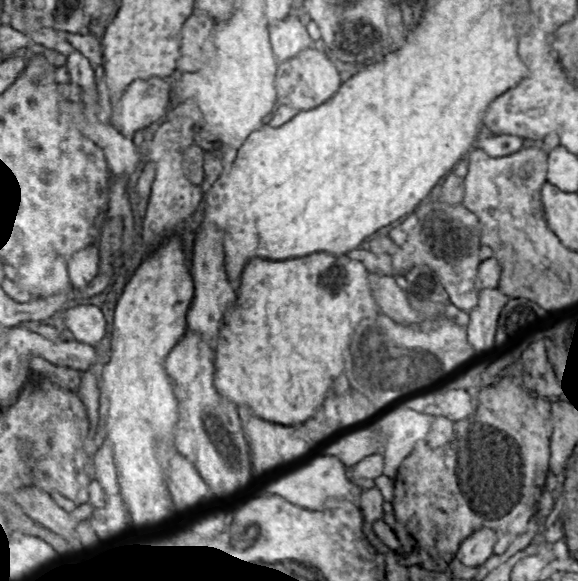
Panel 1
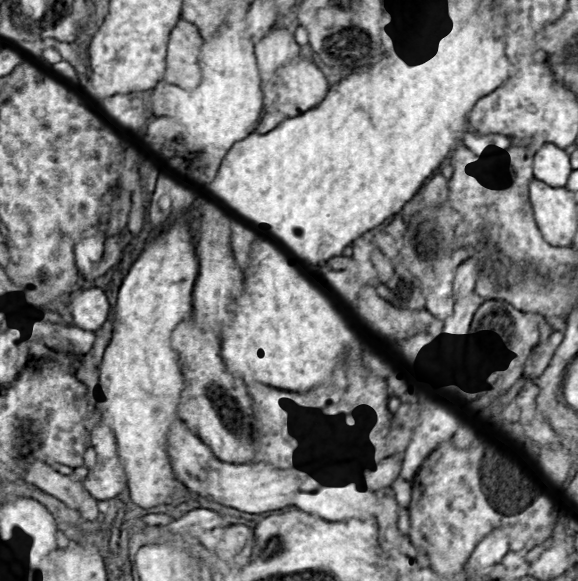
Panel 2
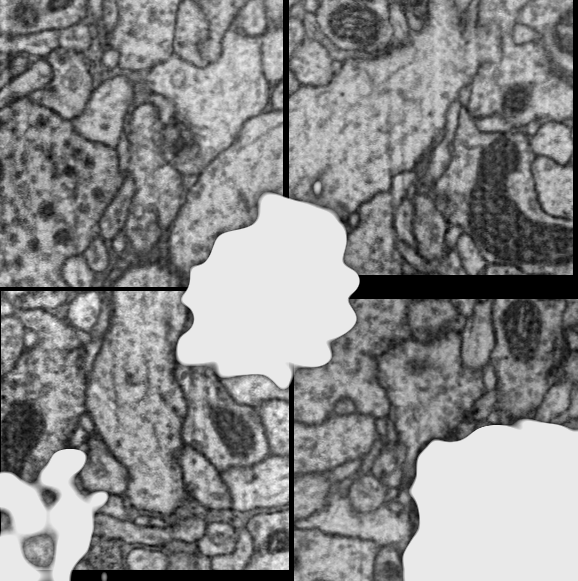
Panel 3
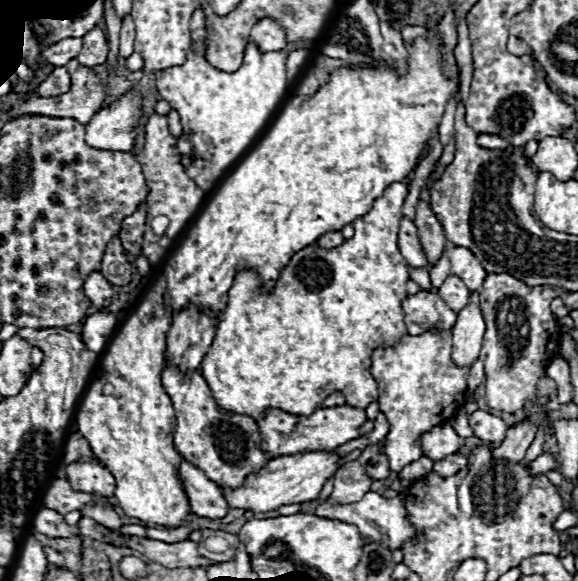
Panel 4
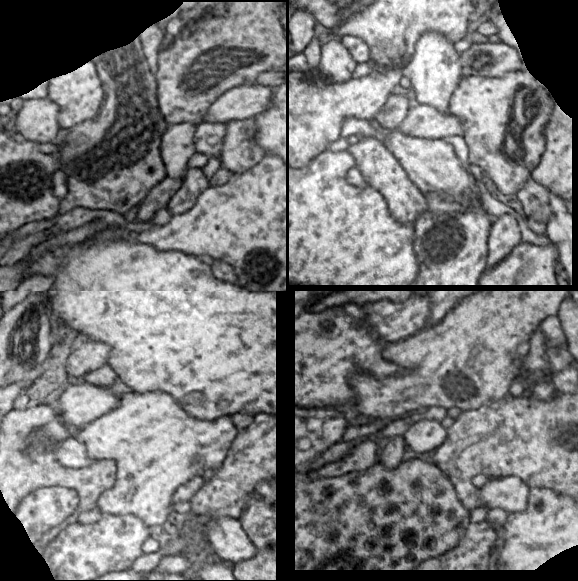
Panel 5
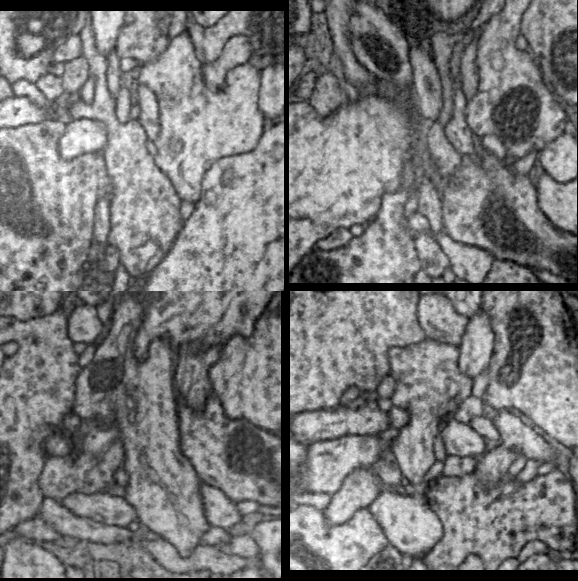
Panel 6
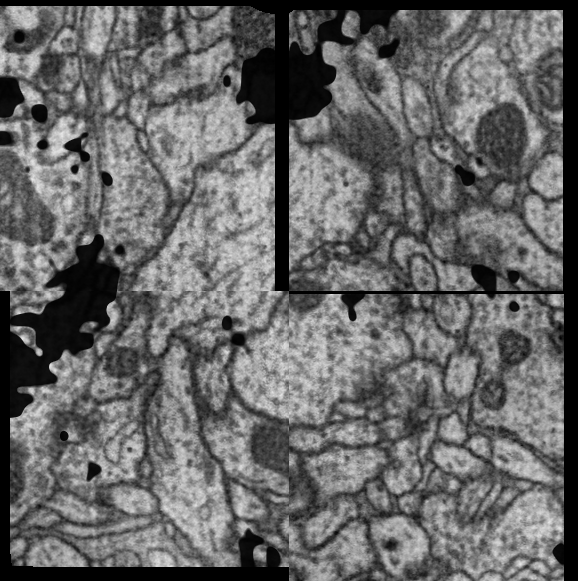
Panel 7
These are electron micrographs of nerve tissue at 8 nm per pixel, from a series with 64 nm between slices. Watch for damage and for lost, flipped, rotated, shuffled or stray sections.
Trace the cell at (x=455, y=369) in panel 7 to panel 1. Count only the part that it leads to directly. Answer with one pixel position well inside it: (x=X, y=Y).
(x=481, y=330)

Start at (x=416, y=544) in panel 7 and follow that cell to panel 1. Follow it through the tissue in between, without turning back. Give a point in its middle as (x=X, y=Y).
(x=308, y=480)

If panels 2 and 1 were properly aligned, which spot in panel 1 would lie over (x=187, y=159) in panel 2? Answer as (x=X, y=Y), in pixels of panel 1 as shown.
(x=205, y=148)

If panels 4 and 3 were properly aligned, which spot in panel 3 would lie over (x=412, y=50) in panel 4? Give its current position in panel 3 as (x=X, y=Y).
(x=424, y=44)

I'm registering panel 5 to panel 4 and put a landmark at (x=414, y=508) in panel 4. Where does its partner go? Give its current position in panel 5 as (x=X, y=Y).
(x=408, y=59)

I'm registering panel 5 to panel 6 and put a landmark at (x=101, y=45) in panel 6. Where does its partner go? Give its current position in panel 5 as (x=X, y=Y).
(x=145, y=575)

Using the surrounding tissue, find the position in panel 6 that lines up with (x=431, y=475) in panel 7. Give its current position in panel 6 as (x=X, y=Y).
(x=446, y=461)

